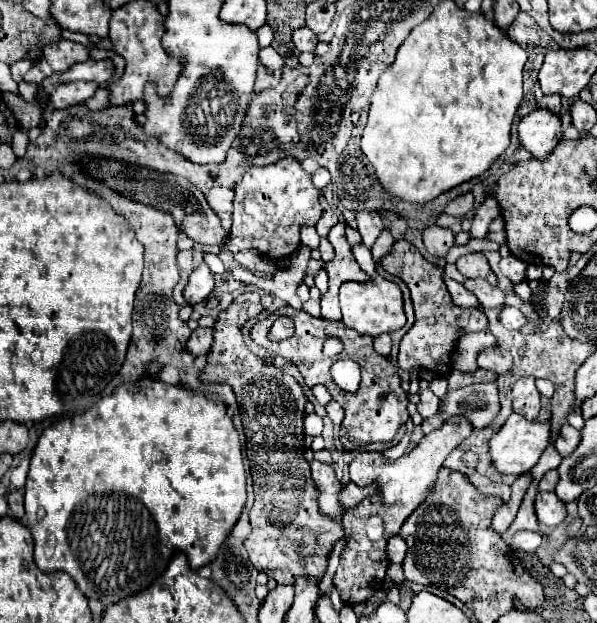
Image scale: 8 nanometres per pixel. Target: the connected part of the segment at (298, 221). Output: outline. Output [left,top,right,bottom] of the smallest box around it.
[229,157,323,259]

